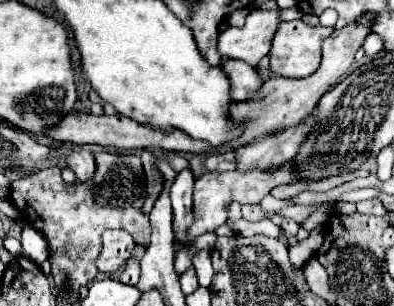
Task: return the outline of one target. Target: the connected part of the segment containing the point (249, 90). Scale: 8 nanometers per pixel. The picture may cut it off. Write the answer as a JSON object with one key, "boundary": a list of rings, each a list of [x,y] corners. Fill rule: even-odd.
{"boundary":[[[227,59],[221,63],[221,69],[225,71],[227,79],[231,81],[229,95],[233,101],[245,101],[263,85],[263,77],[253,67],[245,65],[243,61]]]}

